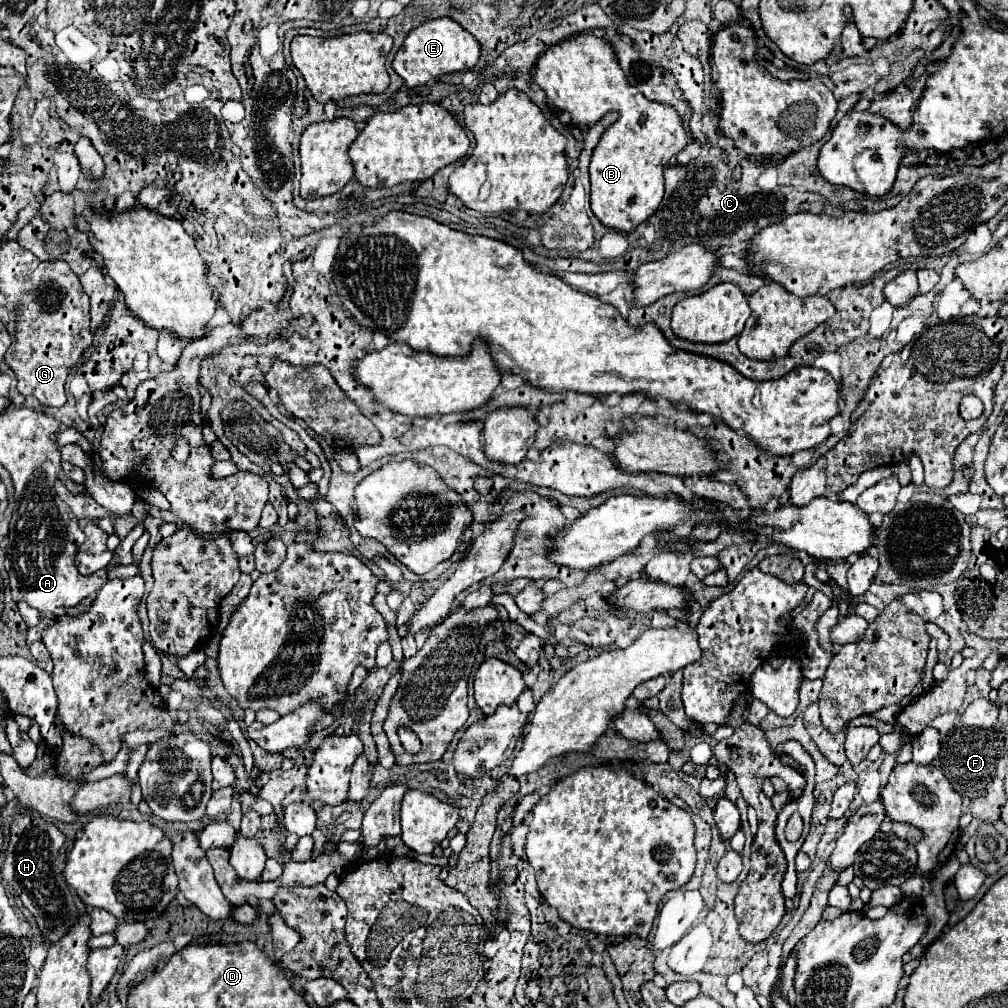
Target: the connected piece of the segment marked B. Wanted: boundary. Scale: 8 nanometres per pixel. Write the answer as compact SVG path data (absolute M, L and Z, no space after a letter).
M589 32L573 34L547 48L537 60L535 82L559 110L569 114L573 110L573 120L581 126L595 124L611 110L621 114L619 120L603 132L601 142L593 150L589 202L601 224L619 232L635 230L657 210L663 198L663 164L689 142L689 134L677 110L663 102L651 102L633 88L619 66L613 46Z

